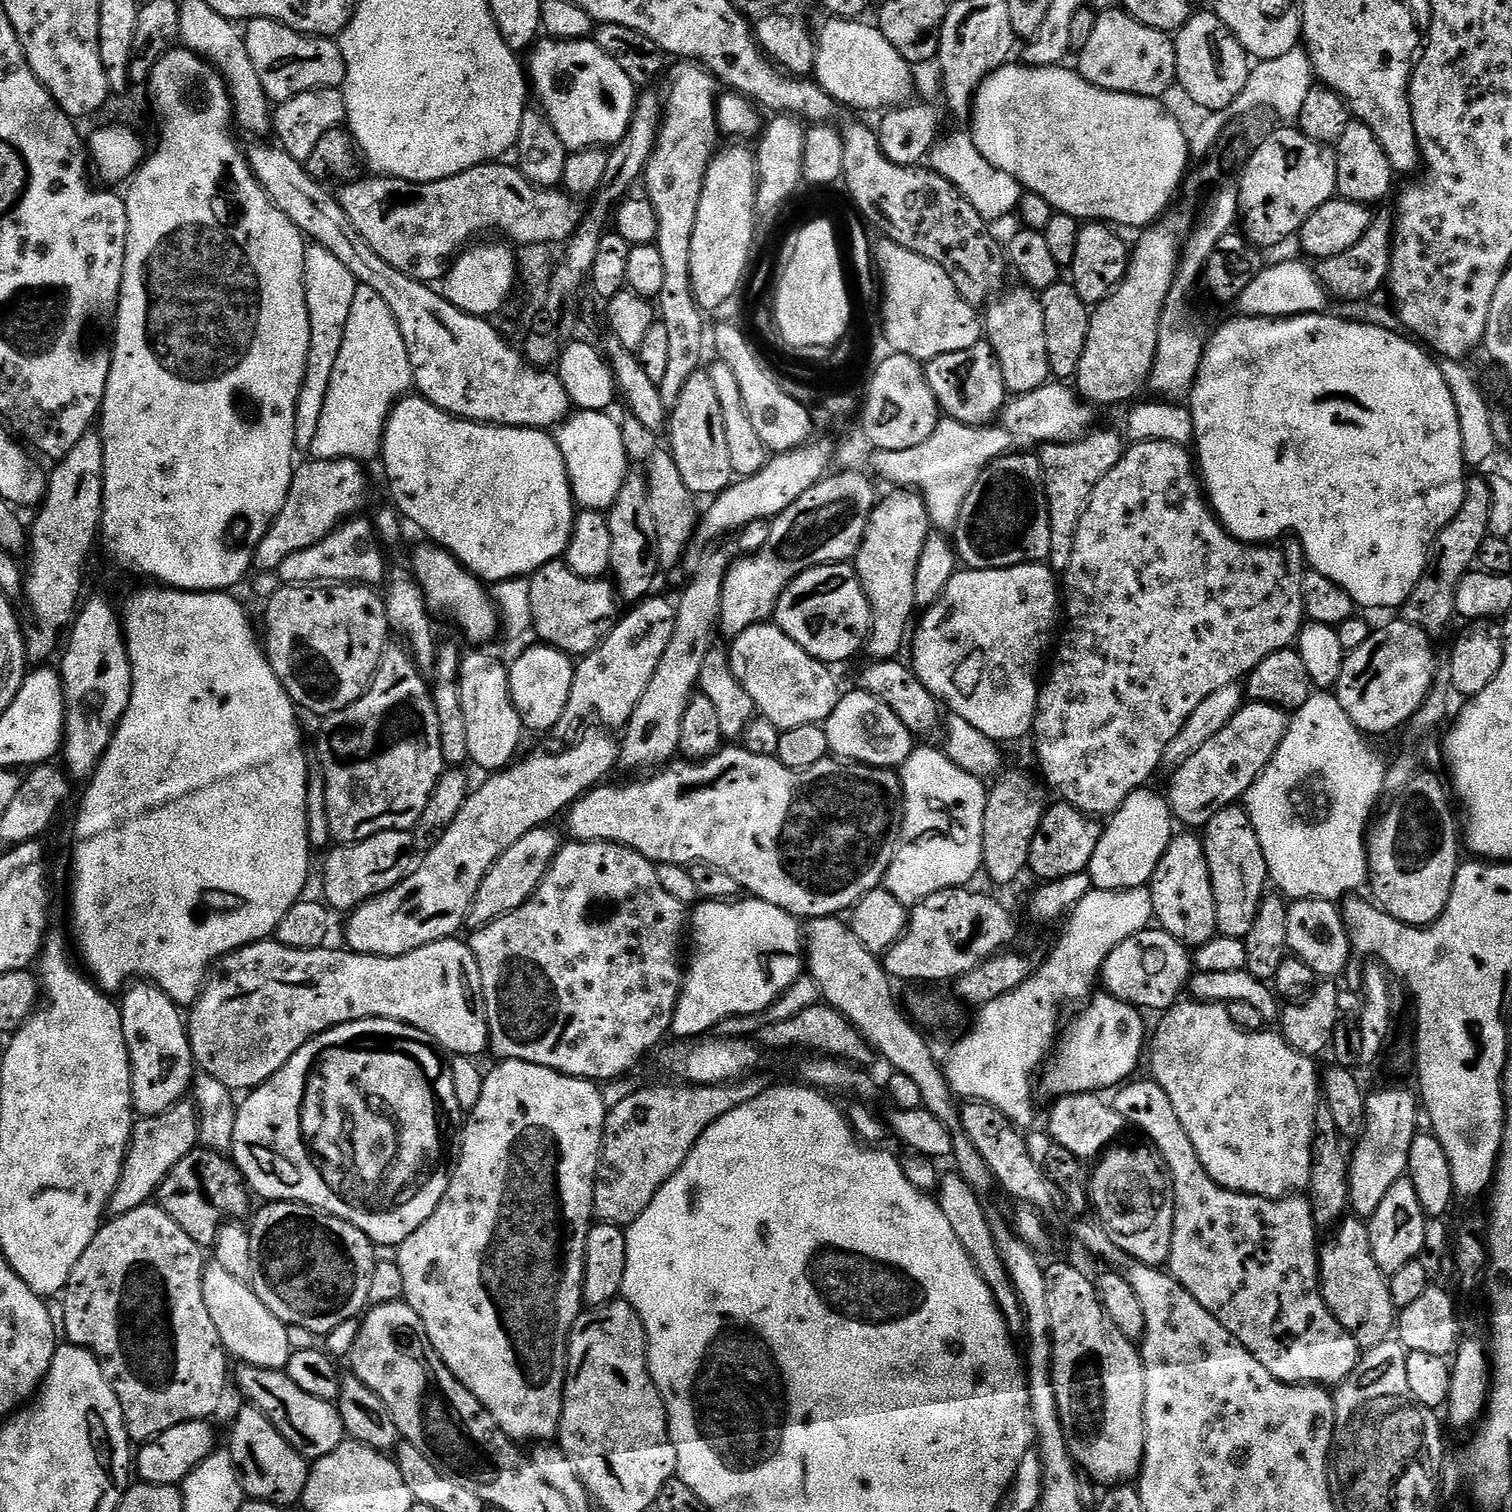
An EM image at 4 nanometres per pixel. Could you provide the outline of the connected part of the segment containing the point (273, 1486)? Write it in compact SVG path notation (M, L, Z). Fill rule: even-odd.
M251 1406L236 1416L232 1433L228 1436L226 1450L232 1455L236 1470L240 1473L240 1484L249 1501L262 1504L277 1504L281 1510L288 1510L291 1504L299 1505L304 1499L306 1482L310 1471L309 1461L272 1425L262 1410Z

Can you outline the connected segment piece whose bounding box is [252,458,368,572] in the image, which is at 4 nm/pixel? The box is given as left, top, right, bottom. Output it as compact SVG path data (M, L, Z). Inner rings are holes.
M306 459L304 465L292 473L292 485L286 502L275 520L264 531L264 537L255 544L252 562L256 572L276 572L298 550L306 550L340 527L345 520L355 517L368 500L368 476L359 460L320 461Z

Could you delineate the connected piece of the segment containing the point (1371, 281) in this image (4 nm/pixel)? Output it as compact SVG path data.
M1381 207L1373 215L1372 225L1350 246L1350 250L1342 250L1342 254L1334 254L1334 258L1315 261L1316 280L1321 284L1333 301L1340 300L1341 305L1358 304L1373 299L1376 291L1385 287L1388 279L1388 267L1392 257L1392 230L1394 212L1391 207Z

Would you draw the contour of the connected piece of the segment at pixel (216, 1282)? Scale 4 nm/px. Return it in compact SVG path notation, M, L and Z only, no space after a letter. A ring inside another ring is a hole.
M215 1262L205 1263L204 1277L202 1278L202 1294L206 1298L206 1310L210 1310L210 1319L214 1321L214 1326L218 1330L218 1338L222 1342L224 1351L229 1357L240 1359L241 1365L253 1364L259 1368L287 1369L288 1360L291 1358L293 1350L287 1338L289 1325L283 1324L254 1294L251 1283L234 1278L222 1265Z

